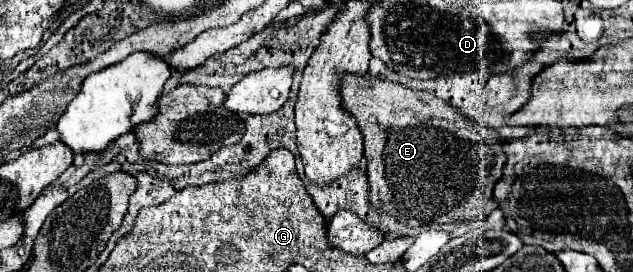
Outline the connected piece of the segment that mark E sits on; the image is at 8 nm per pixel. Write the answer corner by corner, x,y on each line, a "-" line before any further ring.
368,73
366,77
344,77
342,97
346,111
356,117
358,127
364,135
364,157
368,161
368,179
370,179
368,197
374,207
386,209
400,223
410,227
436,225
438,205
440,205
440,223
472,221
484,217
486,211
496,207
492,191
494,185
502,179
506,153
502,151
502,141
486,133
486,127
482,123
464,117
452,105
434,95
410,91
398,83
378,81
378,77
374,77
372,73

